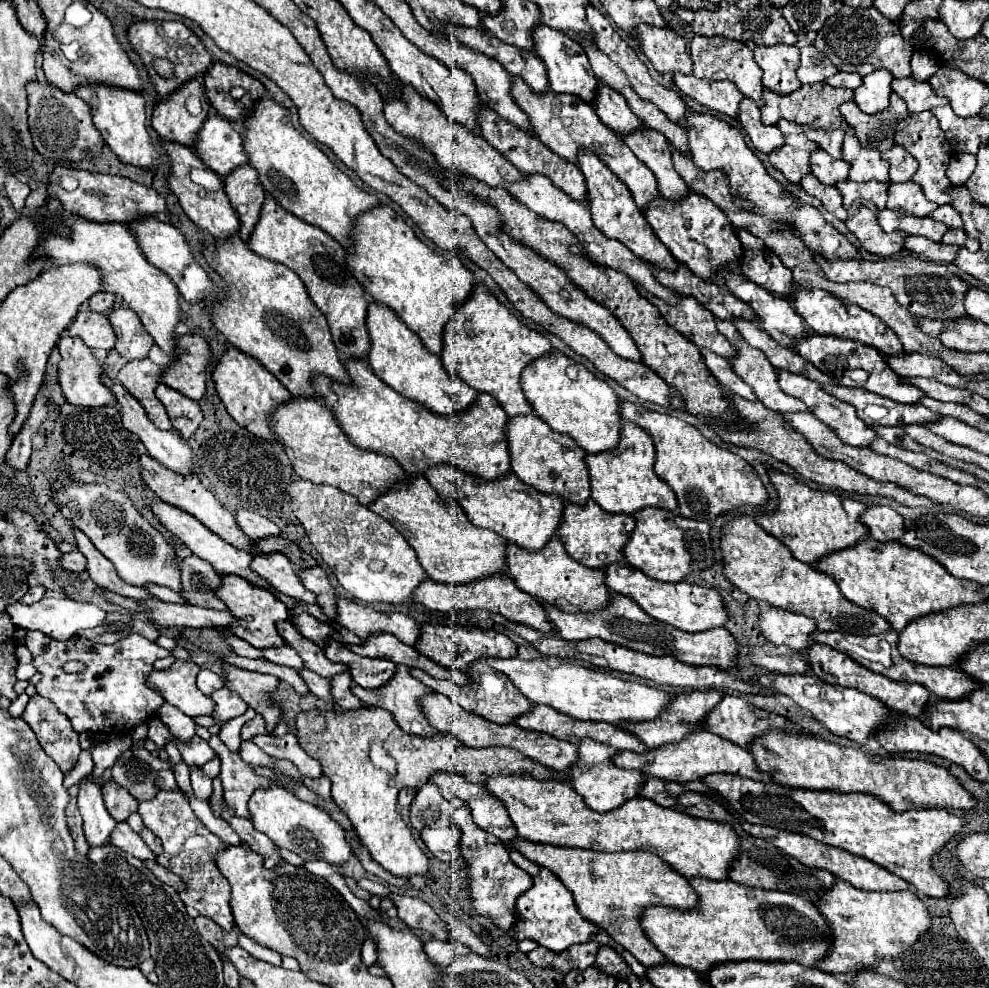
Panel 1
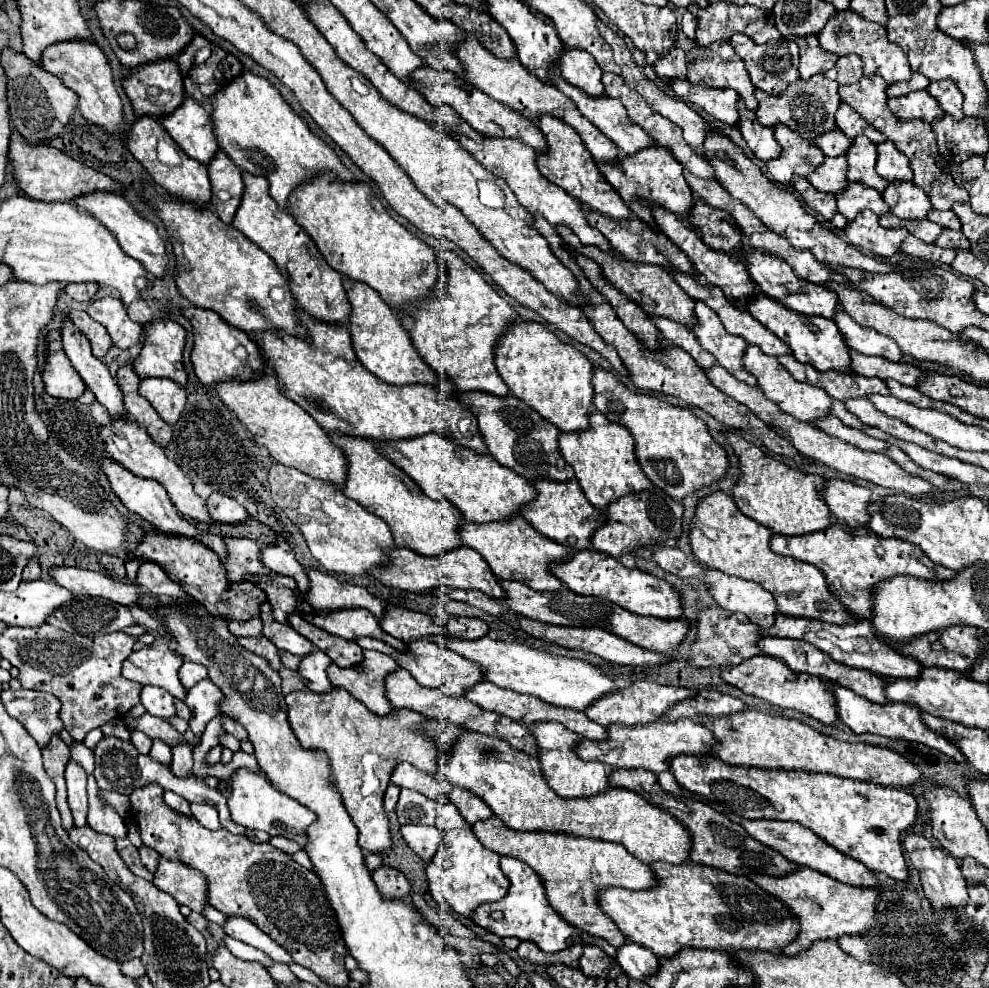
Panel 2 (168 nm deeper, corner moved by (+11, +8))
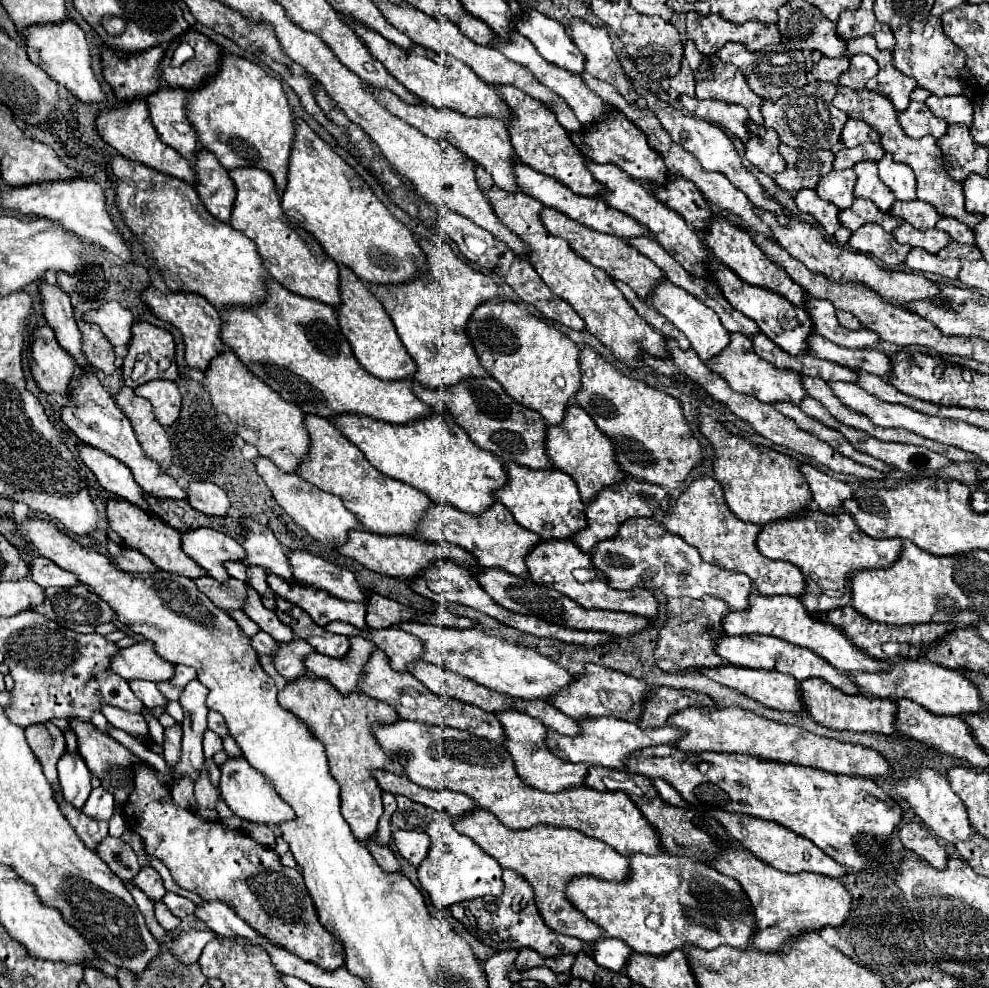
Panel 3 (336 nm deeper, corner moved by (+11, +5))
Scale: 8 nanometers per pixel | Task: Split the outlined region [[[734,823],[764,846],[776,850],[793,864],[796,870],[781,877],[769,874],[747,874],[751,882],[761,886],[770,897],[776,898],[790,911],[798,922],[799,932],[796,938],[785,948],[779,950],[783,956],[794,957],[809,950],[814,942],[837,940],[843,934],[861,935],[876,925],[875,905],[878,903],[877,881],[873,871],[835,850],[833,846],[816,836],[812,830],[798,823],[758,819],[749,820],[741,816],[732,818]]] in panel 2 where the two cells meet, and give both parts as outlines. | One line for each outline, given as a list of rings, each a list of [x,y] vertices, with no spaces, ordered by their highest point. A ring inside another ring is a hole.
[[[734,816],[732,820],[734,820],[734,823],[742,826],[742,829],[746,830],[755,841],[760,842],[760,844],[772,850],[776,850],[784,858],[796,864],[796,867],[804,866],[818,870],[818,872],[822,872],[822,874],[826,874],[826,876],[830,876],[830,878],[834,878],[838,882],[843,882],[843,884],[850,884],[850,886],[863,888],[875,887],[877,879],[873,871],[863,866],[862,862],[858,862],[858,860],[854,860],[854,858],[838,852],[833,846],[826,844],[826,841],[816,836],[812,830],[805,828],[805,826],[798,825],[798,823],[773,819],[749,820],[741,816]]]
[[[804,866],[797,867],[793,872],[781,877],[769,874],[747,874],[747,877],[757,886],[761,886],[770,897],[780,901],[798,922],[799,932],[796,938],[779,950],[783,956],[797,956],[803,950],[809,950],[817,941],[837,940],[843,934],[861,935],[873,929],[877,923],[875,905],[879,895],[875,887],[863,888],[843,884],[818,870]]]

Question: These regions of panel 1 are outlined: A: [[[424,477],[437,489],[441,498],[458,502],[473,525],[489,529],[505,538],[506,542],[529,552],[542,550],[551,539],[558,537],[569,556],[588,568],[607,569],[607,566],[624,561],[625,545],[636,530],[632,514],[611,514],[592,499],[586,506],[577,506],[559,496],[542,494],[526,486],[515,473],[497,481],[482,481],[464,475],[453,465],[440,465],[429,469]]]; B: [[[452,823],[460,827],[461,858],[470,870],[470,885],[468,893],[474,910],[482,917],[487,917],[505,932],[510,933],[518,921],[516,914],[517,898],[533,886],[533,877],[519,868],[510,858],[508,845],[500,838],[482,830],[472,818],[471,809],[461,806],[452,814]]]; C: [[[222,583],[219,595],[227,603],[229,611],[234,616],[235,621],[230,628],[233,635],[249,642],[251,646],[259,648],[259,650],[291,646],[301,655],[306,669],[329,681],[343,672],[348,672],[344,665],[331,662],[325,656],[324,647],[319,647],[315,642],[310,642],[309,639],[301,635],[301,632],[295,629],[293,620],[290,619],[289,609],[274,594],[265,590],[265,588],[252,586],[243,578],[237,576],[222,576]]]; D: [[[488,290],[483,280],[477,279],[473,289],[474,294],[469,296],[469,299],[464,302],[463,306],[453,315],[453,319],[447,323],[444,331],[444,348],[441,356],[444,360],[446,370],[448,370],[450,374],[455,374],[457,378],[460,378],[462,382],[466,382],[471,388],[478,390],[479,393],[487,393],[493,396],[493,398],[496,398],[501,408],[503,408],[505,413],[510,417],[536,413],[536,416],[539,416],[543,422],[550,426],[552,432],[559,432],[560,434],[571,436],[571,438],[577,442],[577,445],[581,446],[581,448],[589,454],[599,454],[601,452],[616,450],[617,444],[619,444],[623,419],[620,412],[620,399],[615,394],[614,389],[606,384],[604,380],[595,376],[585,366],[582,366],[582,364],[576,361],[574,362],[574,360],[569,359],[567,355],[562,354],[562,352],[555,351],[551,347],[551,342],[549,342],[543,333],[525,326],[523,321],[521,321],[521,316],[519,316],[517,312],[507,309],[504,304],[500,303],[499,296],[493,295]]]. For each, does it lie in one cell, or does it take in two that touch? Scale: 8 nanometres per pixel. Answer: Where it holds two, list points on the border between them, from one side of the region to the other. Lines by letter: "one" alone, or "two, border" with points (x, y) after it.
A: two, border (564, 501), (561, 522), (557, 530), (558, 536)
B: one
C: two, border (289, 619), (280, 621), (275, 628), (286, 644)
D: two, border (554, 350), (544, 353), (535, 359), (520, 374), (519, 382), (522, 393), (534, 412)

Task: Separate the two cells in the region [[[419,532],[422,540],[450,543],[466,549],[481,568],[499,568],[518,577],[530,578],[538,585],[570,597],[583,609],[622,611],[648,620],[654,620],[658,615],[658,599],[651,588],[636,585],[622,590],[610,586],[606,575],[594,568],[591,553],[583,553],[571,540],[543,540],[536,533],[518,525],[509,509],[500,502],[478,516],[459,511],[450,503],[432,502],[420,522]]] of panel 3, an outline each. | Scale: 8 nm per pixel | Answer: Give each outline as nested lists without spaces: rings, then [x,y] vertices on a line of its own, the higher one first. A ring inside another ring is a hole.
[[[432,502],[419,525],[422,540],[434,543],[450,543],[466,549],[481,568],[499,568],[518,577],[529,578],[526,557],[543,538],[524,529],[514,520],[512,513],[502,503],[497,502],[482,515],[470,515],[459,511],[450,503]]]
[[[543,540],[543,543],[530,551],[526,557],[526,565],[531,581],[570,597],[583,609],[622,611],[646,617],[648,620],[654,620],[658,615],[658,599],[651,588],[636,585],[622,590],[610,586],[606,575],[594,568],[591,553],[583,553],[571,540]]]

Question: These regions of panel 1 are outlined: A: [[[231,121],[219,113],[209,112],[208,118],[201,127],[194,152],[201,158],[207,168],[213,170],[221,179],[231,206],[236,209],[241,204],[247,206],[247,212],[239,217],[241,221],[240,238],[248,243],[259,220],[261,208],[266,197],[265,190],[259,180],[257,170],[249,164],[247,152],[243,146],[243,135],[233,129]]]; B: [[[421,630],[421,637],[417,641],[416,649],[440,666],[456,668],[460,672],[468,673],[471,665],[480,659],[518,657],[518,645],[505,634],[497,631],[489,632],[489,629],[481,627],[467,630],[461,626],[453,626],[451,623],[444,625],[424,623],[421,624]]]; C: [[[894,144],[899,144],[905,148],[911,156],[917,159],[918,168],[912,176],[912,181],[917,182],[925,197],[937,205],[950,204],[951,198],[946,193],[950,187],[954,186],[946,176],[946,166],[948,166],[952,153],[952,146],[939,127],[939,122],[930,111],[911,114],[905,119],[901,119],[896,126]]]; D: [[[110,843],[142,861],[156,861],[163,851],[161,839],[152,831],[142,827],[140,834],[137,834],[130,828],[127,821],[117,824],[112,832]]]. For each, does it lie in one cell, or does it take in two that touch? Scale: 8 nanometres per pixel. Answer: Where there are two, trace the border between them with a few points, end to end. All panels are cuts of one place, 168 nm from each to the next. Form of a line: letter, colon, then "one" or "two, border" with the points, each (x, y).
A: two, border (248, 163), (238, 165), (222, 179)
B: one
C: one
D: two, border (140, 834), (146, 845), (157, 855)

